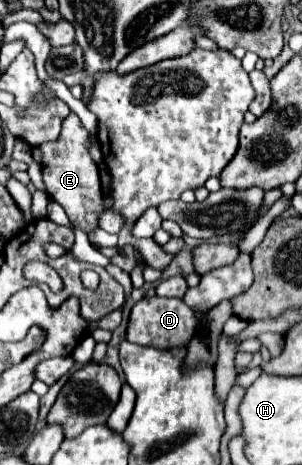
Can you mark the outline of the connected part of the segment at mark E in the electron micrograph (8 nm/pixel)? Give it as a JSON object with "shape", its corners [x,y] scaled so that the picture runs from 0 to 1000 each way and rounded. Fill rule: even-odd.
{"shape":[[[232,243],[205,265],[205,286],[185,303],[142,308],[132,316],[132,355],[146,359],[146,394],[159,419],[212,445],[212,454],[245,488],[265,488],[278,501],[325,484],[325,462],[338,454],[338,411],[325,359],[291,329],[298,286],[278,277],[252,243]]]}

